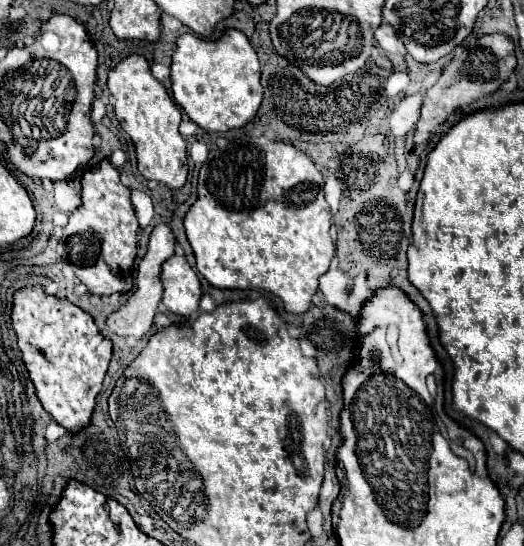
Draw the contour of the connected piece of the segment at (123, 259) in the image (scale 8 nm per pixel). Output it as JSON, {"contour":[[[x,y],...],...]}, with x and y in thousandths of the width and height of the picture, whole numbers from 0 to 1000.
{"contour":[[[208,291],[193,295],[185,310],[162,313],[155,335],[158,375],[139,386],[128,416],[120,419],[120,471],[135,482],[139,500],[174,540],[242,537],[254,526],[250,489],[261,467],[265,423],[265,408],[246,364],[246,346],[227,332],[227,313],[208,299]]]}

